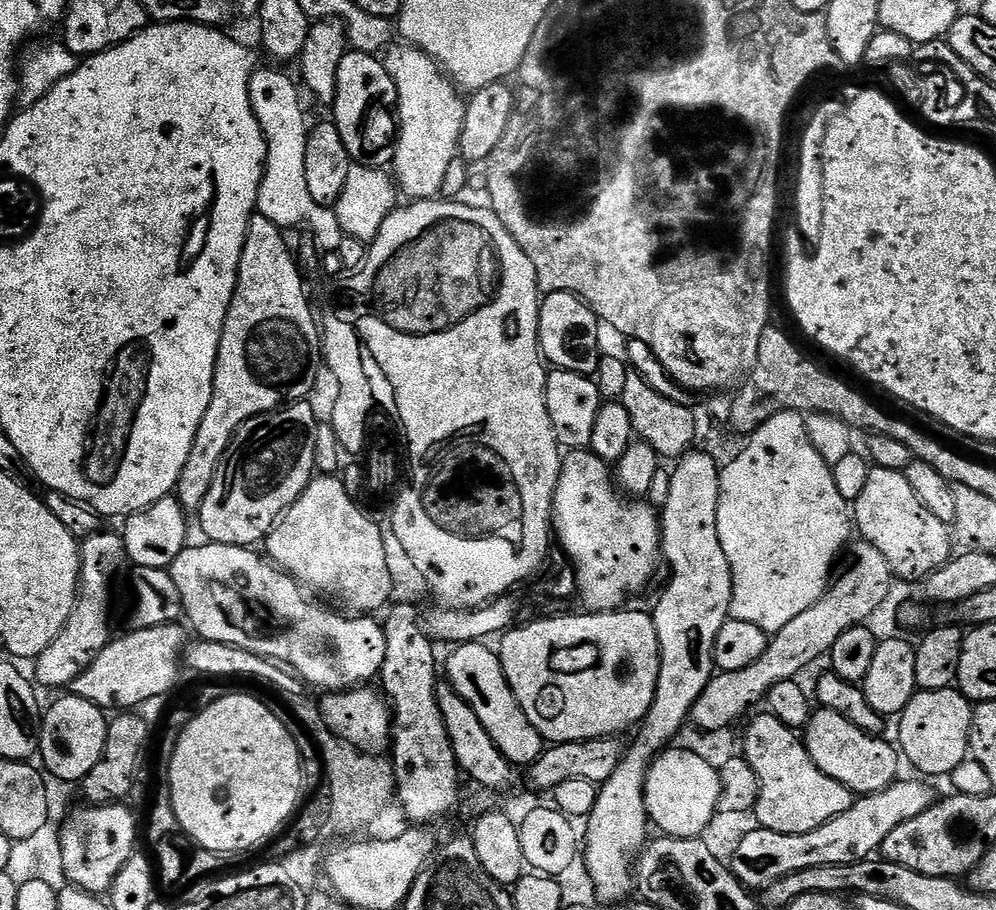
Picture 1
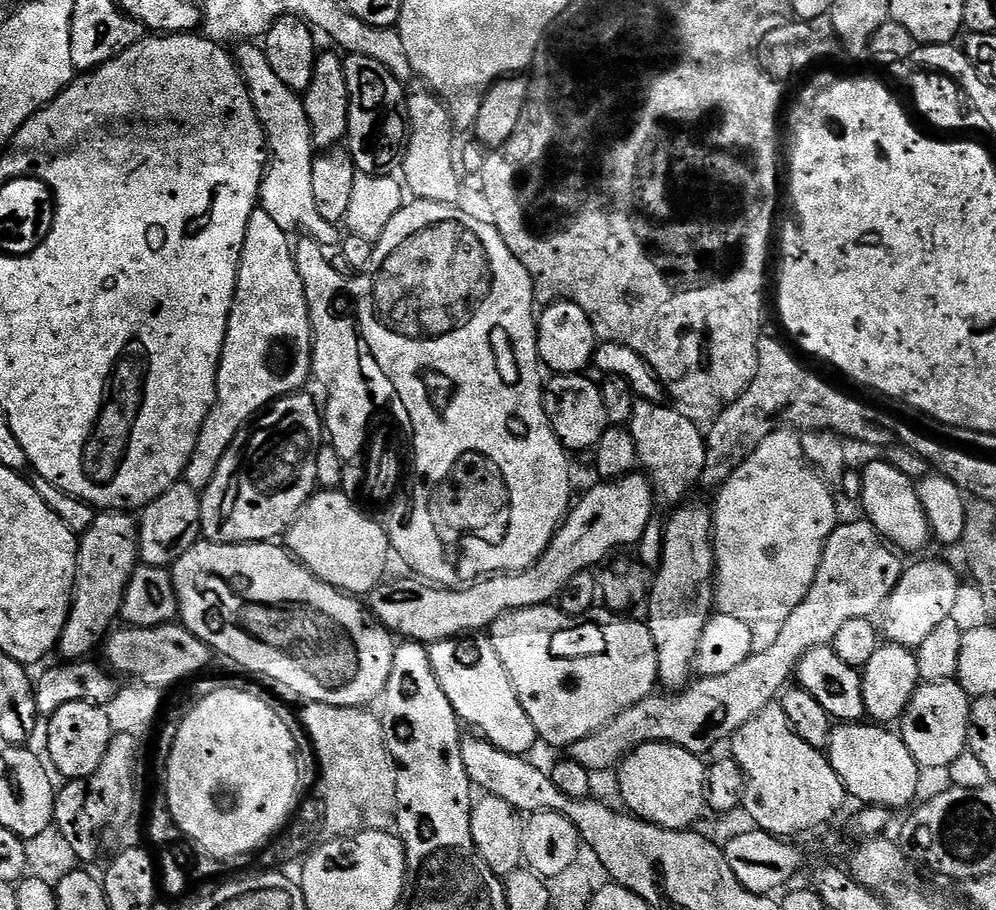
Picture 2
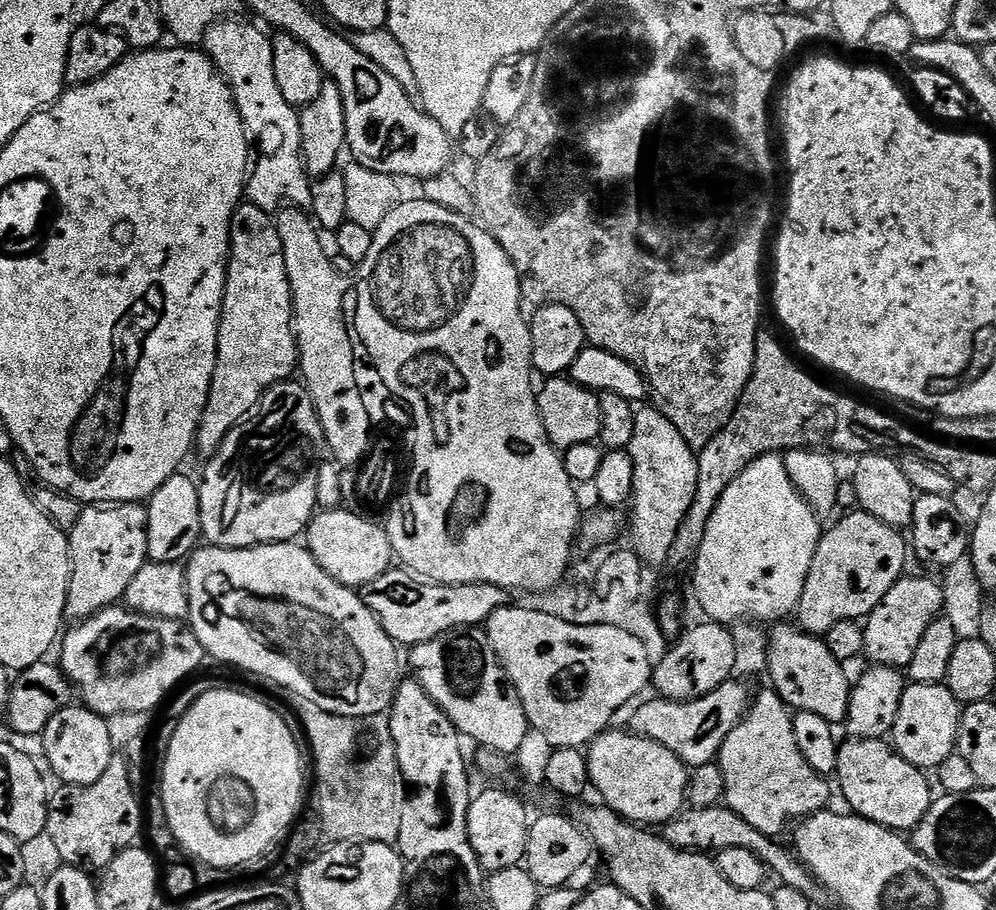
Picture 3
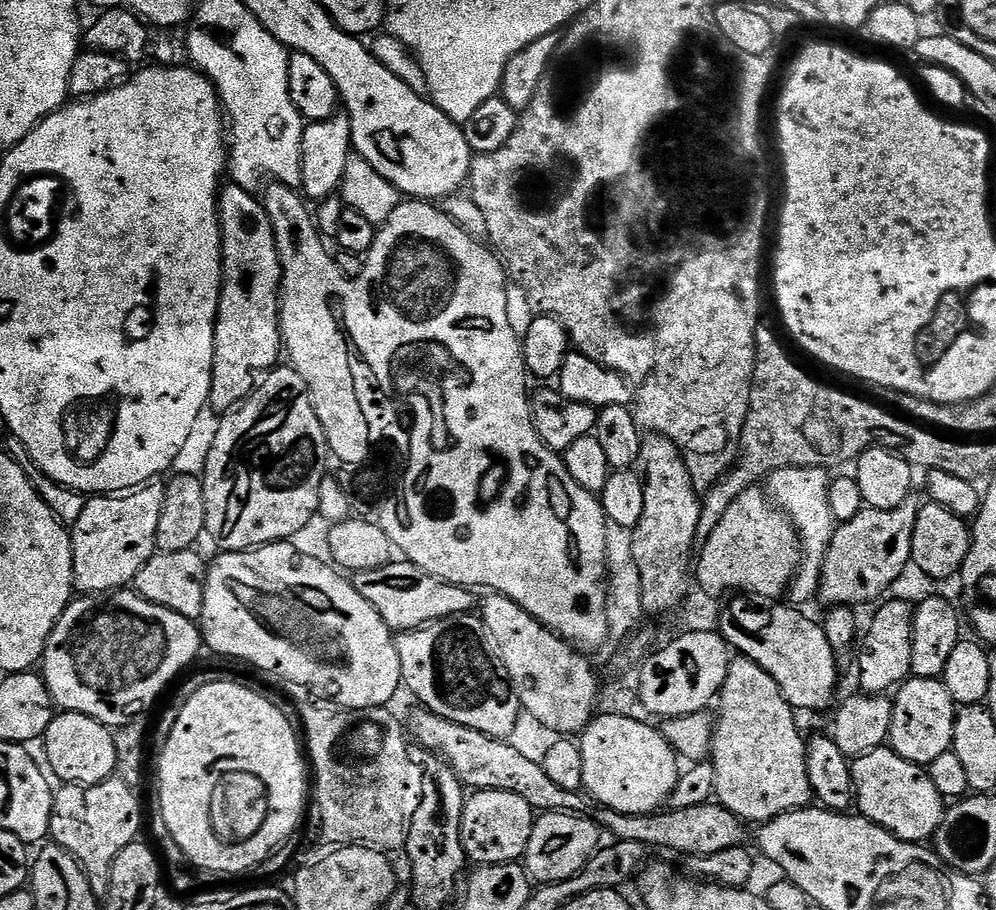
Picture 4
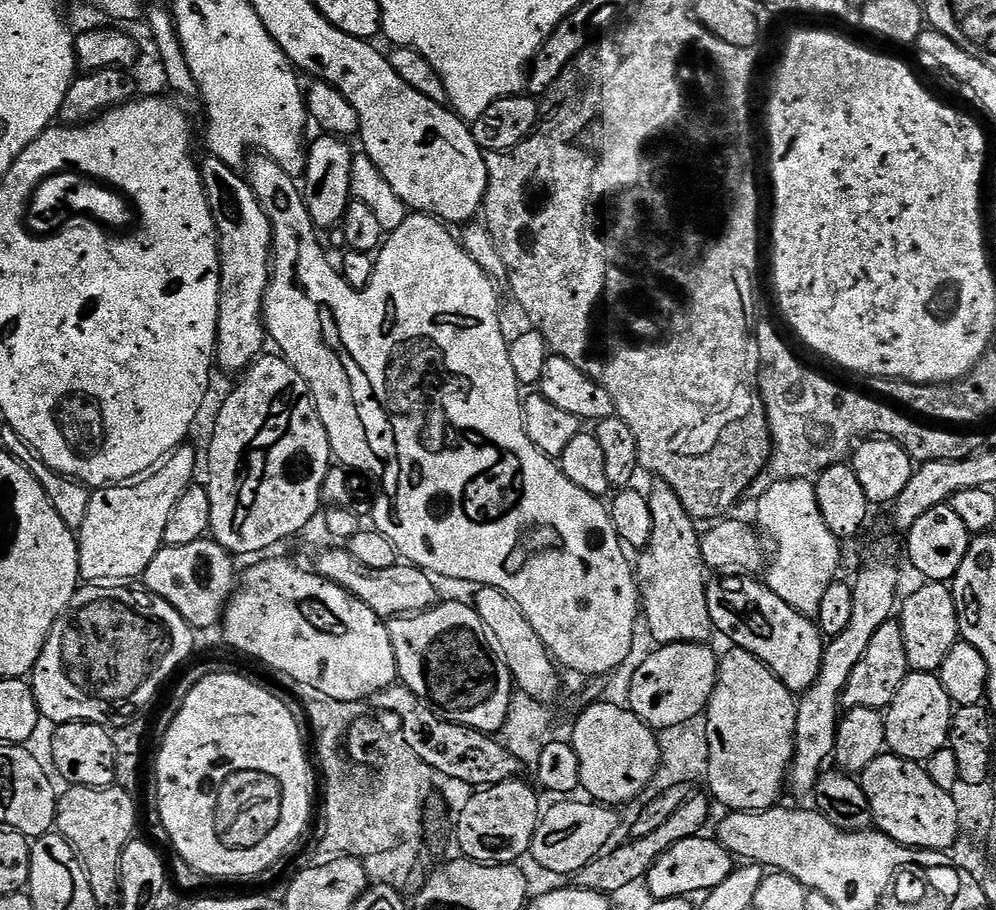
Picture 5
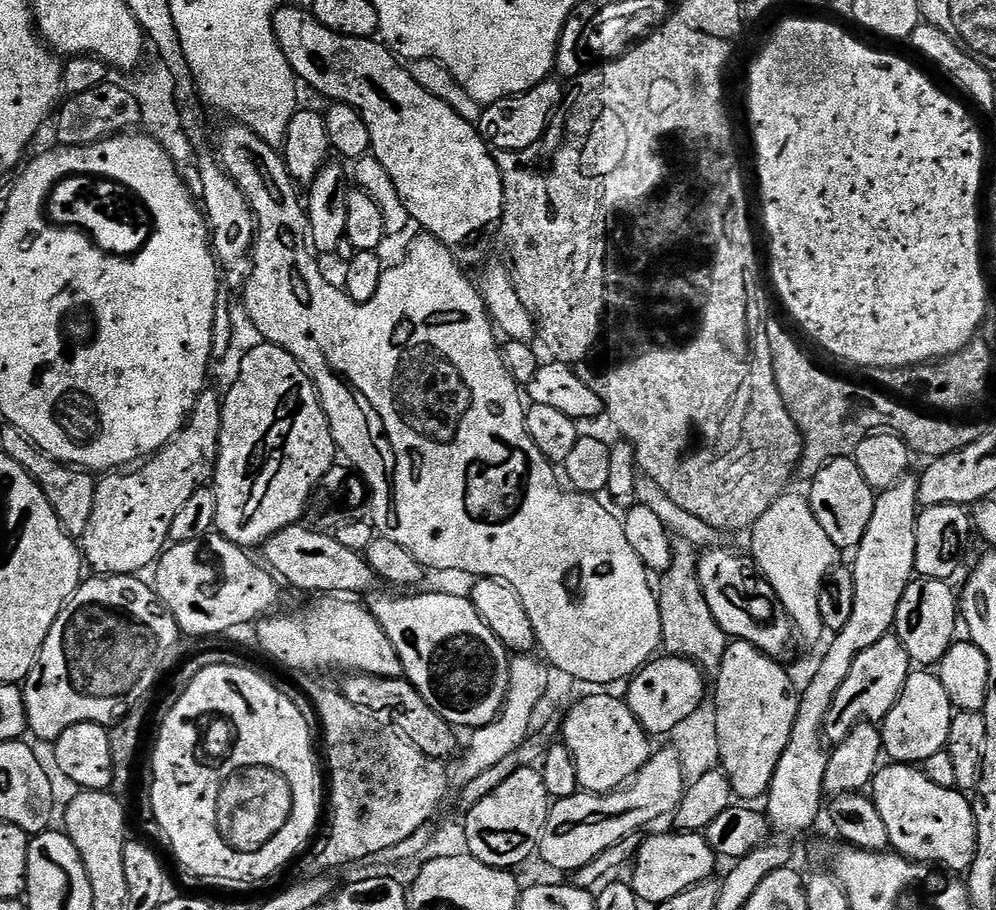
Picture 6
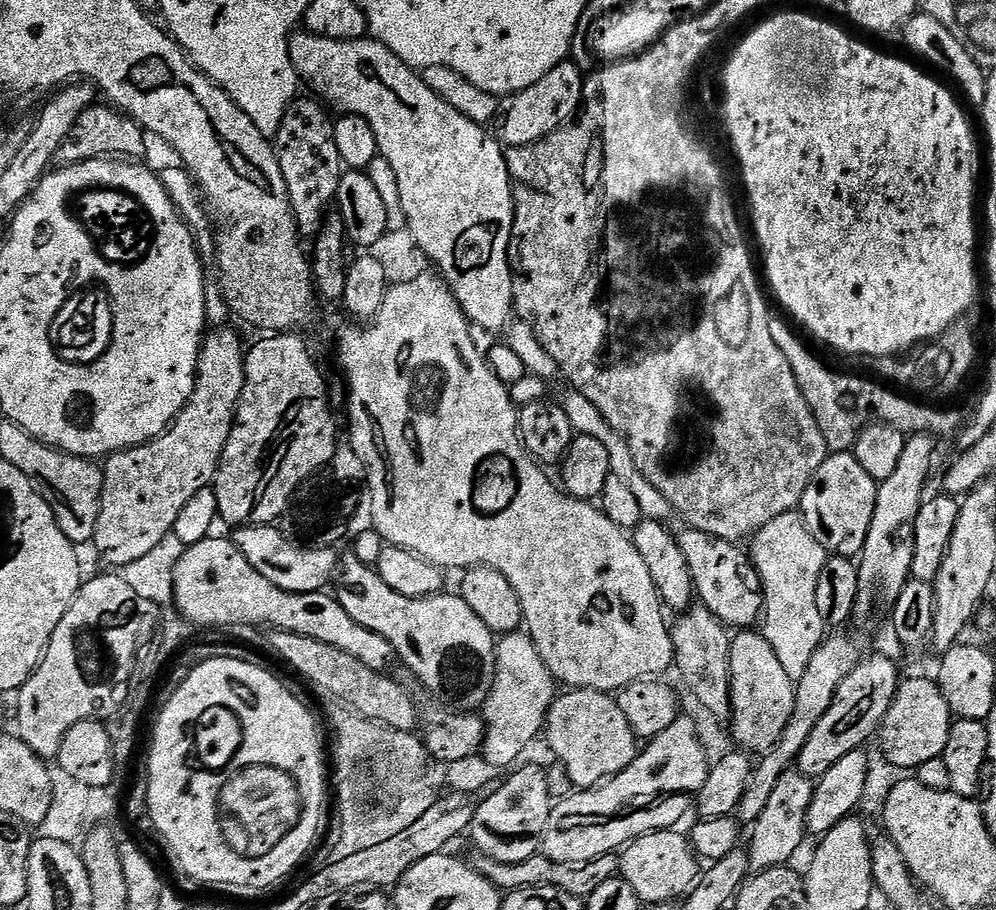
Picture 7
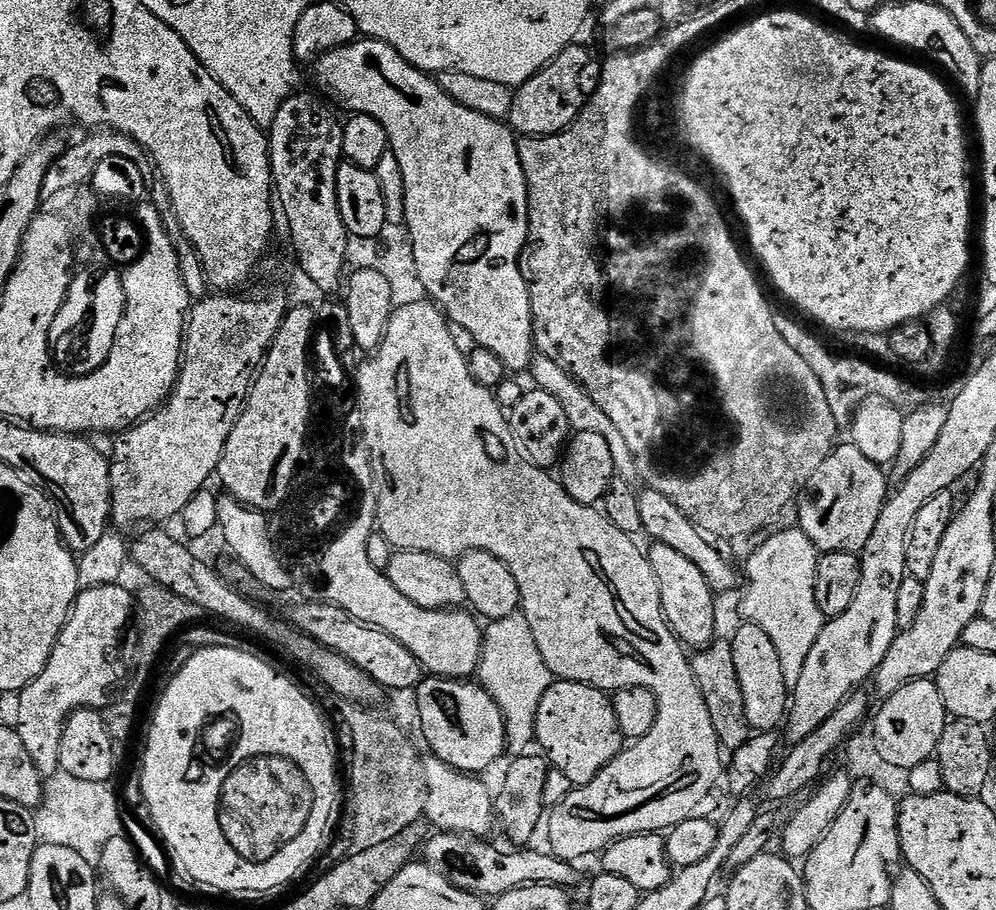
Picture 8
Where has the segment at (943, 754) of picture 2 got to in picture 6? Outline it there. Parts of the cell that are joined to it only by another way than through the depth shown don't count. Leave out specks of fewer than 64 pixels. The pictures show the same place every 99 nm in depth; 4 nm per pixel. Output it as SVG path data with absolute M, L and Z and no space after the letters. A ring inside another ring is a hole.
M913 670L909 672L898 702L886 714L880 728L884 743L883 755L897 764L923 765L930 754L938 754L948 747L950 726L954 709L946 686L942 686L939 675L932 670Z

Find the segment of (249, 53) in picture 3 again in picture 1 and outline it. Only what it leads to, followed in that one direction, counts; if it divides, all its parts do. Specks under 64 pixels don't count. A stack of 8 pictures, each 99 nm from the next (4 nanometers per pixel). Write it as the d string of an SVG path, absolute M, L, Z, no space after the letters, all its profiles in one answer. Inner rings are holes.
M262 72L253 75L251 86L252 109L268 141L268 163L264 165L256 212L270 218L270 222L282 230L300 228L305 224L312 231L311 239L321 253L339 253L345 235L336 213L331 207L314 202L306 186L306 146L310 124L304 121L304 108L300 105L301 89L295 79L292 81L288 76Z

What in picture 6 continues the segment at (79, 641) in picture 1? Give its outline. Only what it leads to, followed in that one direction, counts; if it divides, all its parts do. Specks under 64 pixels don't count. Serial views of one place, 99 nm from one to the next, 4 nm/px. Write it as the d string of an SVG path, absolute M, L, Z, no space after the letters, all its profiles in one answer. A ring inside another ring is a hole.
M205 390L188 421L168 444L147 457L139 466L131 470L116 470L96 480L94 510L90 513L90 526L86 526L86 534L82 537L82 556L87 567L89 564L93 568L93 573L101 576L130 576L143 573L143 568L151 569L159 560L160 553L169 543L170 522L174 522L174 517L190 499L190 494L194 494L207 481L204 480L207 476L209 479L213 475L222 430L221 403L219 391Z

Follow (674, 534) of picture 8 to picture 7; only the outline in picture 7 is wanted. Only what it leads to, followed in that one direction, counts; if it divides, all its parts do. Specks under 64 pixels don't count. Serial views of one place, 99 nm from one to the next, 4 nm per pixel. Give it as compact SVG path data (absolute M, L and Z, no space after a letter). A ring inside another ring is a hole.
M684 526L681 532L675 533L682 554L686 554L686 562L690 566L692 587L699 603L712 611L725 626L736 630L748 630L752 624L761 619L764 611L764 586L760 583L760 575L752 563L749 553L731 540L723 540L717 536L706 534L691 526Z

